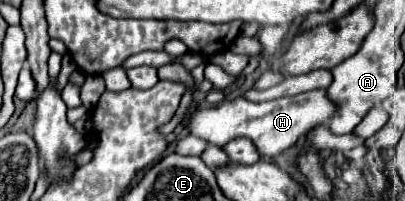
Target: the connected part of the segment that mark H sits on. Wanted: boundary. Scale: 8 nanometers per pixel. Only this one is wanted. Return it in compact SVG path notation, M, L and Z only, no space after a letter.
M312 89L300 95L280 97L266 103L252 103L244 97L238 97L232 101L224 101L222 105L212 109L188 111L182 123L188 125L192 135L202 137L218 147L224 147L234 137L248 137L258 147L260 157L274 159L286 149L290 149L302 135L310 133L310 129L330 121L334 113L338 113L338 105L326 95L326 89Z

